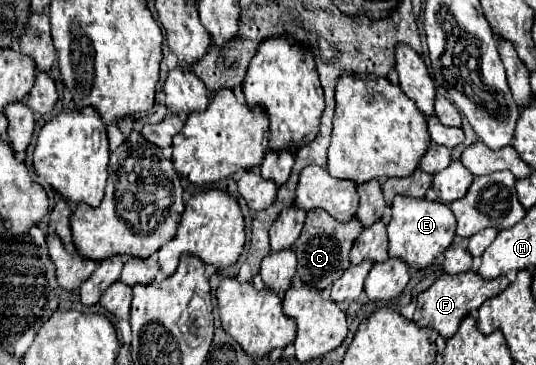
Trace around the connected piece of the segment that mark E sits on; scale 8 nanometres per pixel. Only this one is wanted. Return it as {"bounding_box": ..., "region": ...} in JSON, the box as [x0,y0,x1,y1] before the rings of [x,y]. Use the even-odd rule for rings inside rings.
{"bounding_box":[388,195,456,269],"region":[[[398,195],[392,203],[392,221],[388,223],[388,255],[402,259],[408,267],[426,269],[442,255],[456,237],[456,219],[448,205],[426,199]]]}

